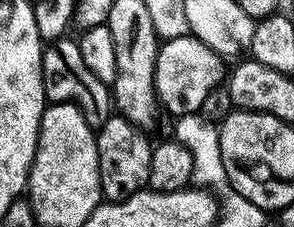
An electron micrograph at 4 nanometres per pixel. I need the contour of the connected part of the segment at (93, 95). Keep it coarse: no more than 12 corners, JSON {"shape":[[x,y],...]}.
{"shape":[[79,40],[44,45],[45,102],[70,103],[93,131],[113,116],[109,86]]}

